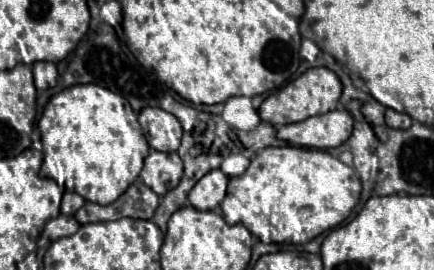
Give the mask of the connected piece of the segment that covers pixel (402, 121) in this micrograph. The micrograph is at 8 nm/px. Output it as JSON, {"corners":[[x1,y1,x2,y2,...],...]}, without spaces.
{"corners":[[386,109,386,125,394,129,408,129,412,125,412,119,406,113,398,113,394,109]]}

